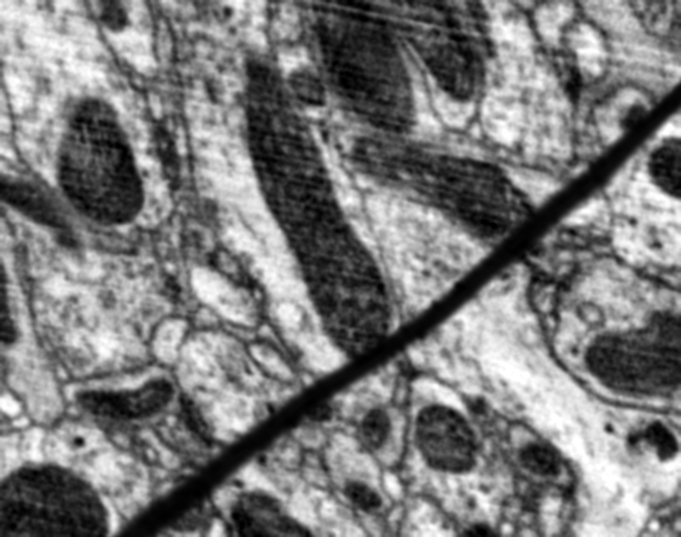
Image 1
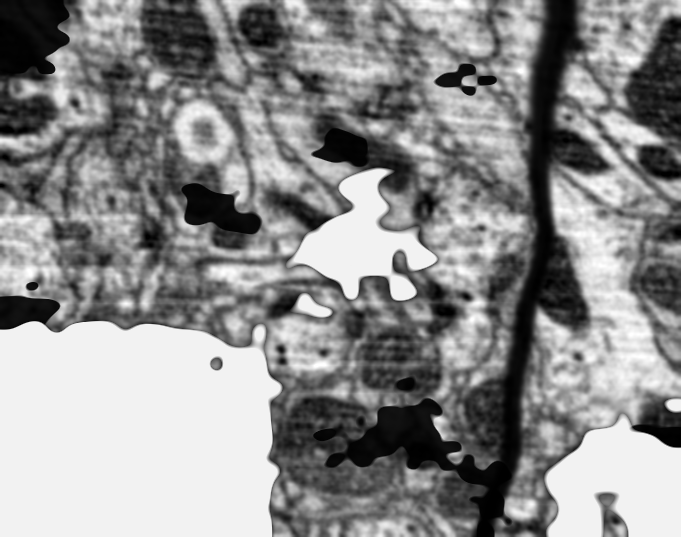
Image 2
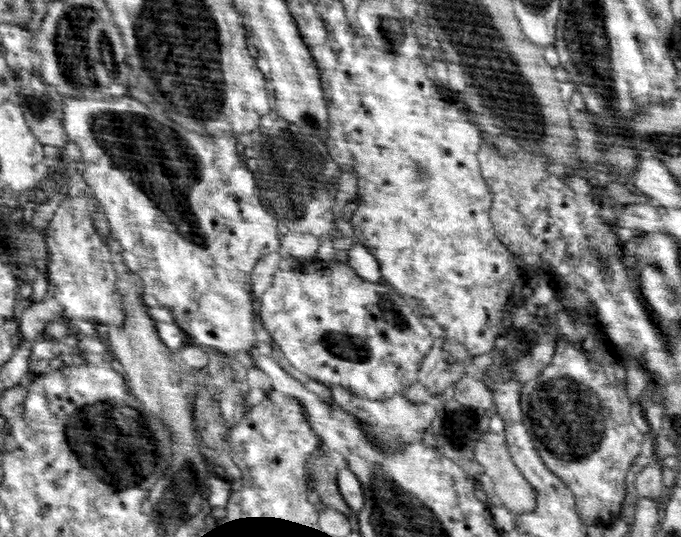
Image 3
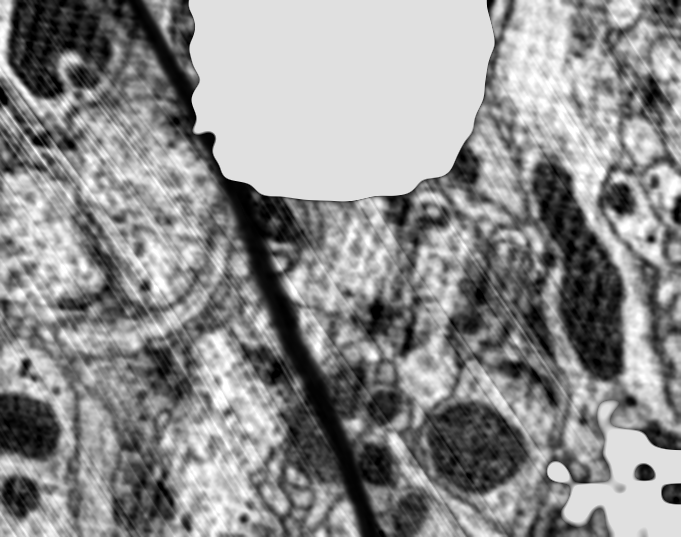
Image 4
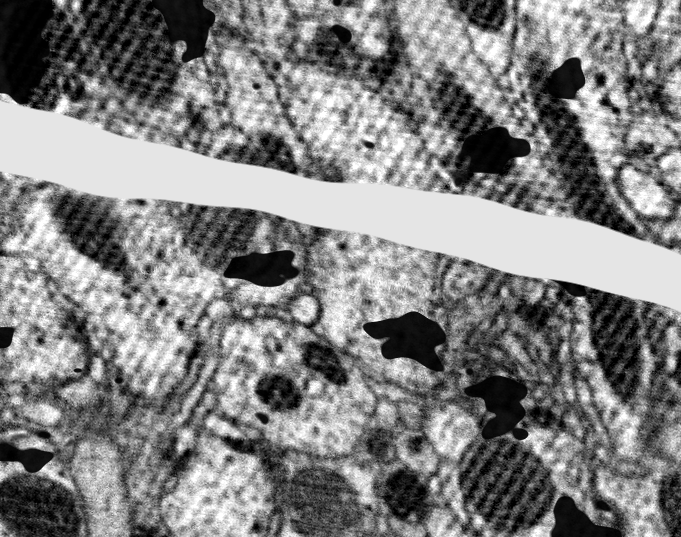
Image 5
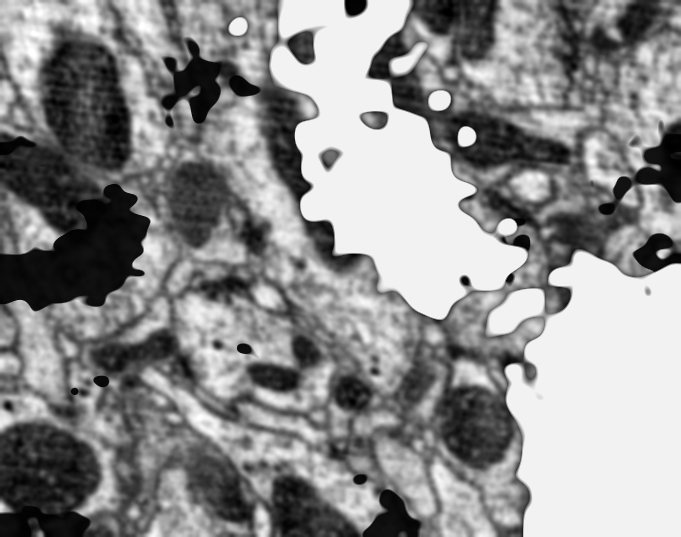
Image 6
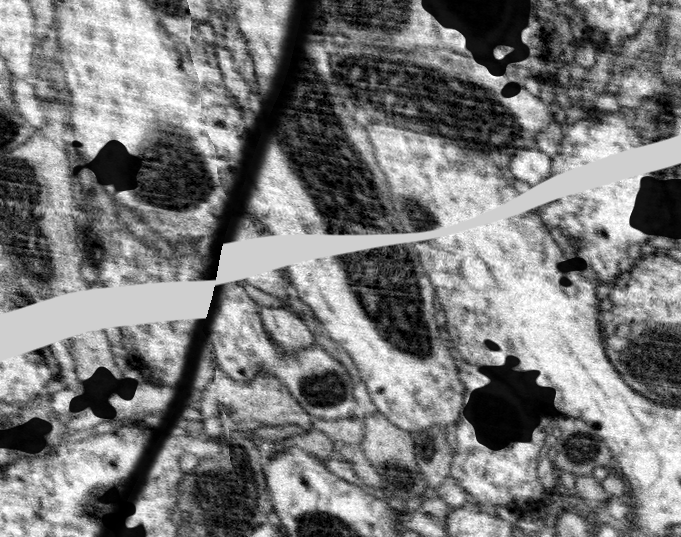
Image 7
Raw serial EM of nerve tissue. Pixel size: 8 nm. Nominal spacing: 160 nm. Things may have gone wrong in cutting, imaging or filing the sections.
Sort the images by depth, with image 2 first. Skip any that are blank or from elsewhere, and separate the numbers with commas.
2, 4, 5, 3, 6, 1, 7

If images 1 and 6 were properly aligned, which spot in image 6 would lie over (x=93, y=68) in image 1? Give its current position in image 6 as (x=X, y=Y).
(x=90, y=36)

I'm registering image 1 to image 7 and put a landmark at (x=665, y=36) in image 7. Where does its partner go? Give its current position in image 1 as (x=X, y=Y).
(x=641, y=102)

